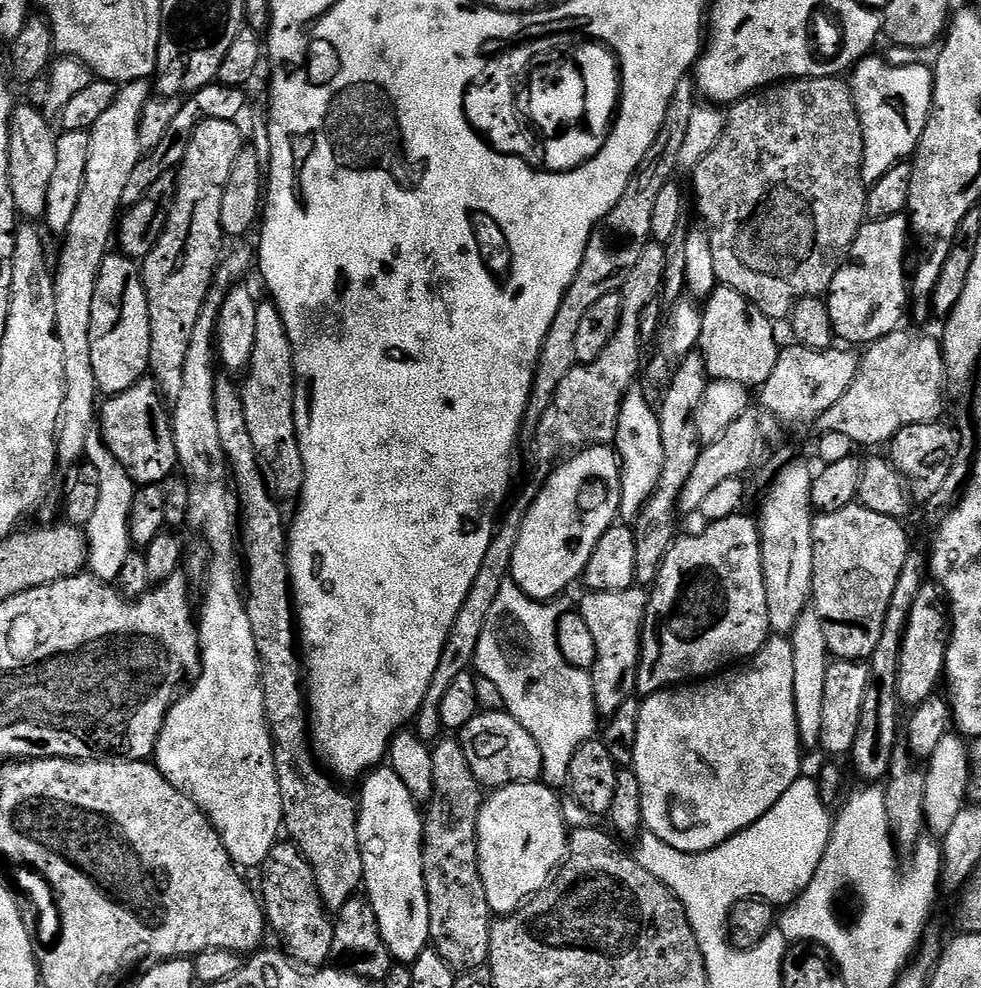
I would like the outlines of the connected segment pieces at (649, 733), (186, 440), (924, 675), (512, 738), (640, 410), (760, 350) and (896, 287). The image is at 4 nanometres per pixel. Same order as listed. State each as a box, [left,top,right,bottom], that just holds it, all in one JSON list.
[[631,634,802,852],[154,248,284,869],[898,582,950,706],[459,711,542,789],[614,386,664,522],[698,286,782,390],[826,214,910,346]]

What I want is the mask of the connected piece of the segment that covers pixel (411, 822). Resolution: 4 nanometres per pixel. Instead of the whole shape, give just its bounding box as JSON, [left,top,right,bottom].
[358,766,430,966]

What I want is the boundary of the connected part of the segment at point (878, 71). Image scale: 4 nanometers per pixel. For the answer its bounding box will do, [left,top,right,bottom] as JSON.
[850,54,932,186]

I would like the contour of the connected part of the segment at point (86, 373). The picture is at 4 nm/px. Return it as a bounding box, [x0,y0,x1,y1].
[54,80,150,466]

